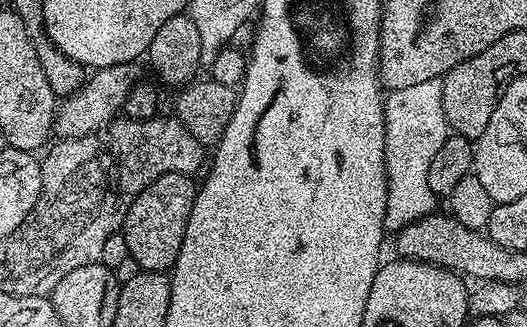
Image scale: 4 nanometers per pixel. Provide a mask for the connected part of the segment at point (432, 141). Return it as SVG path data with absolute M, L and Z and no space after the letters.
M440 79L424 80L422 84L412 84L409 88L390 91L384 97L383 111L385 112L385 164L387 165L387 203L385 204L385 227L388 231L398 232L413 220L421 220L426 214L436 213L437 196L433 188L429 188L429 164L433 156L437 156L441 144L445 144L449 127L445 120L445 108L441 104Z

